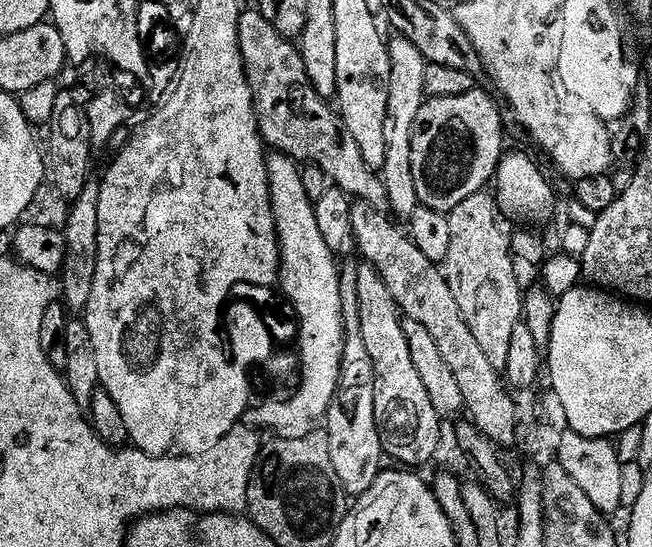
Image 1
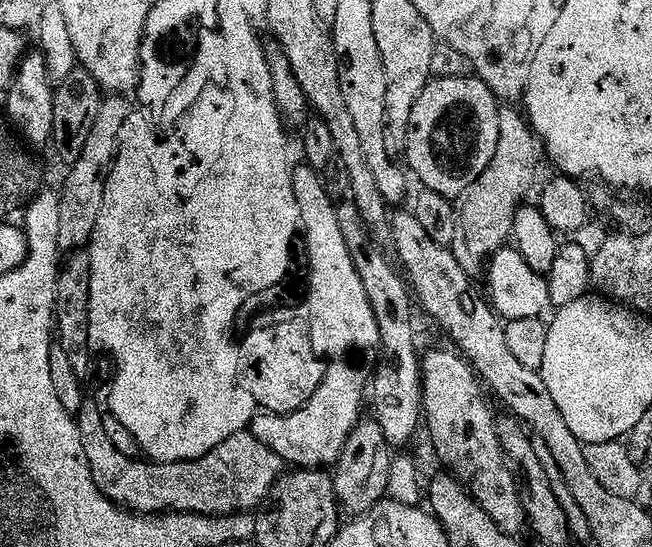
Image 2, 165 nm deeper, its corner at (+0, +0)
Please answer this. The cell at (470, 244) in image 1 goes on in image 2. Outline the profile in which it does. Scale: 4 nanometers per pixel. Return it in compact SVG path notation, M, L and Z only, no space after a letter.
M501 107L498 114L498 150L490 158L490 166L460 196L455 197L458 227L454 229L451 250L458 266L476 278L487 269L489 260L511 241L516 212L525 203L536 180L536 167L542 160L542 145L519 107Z

